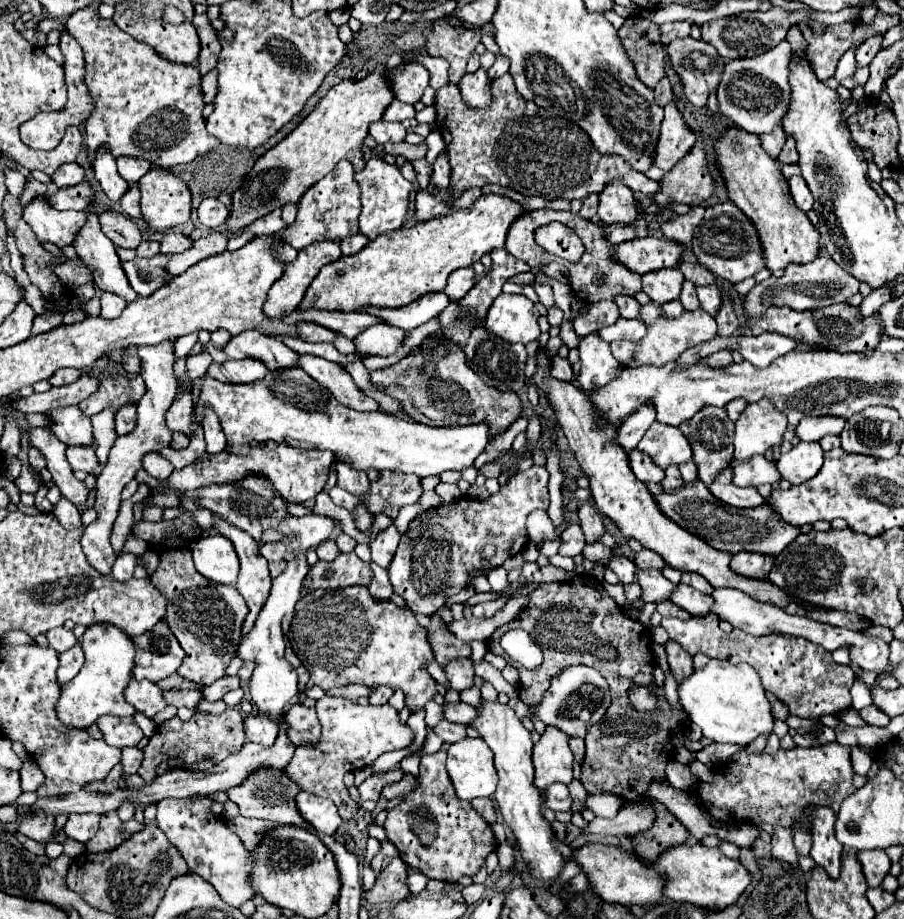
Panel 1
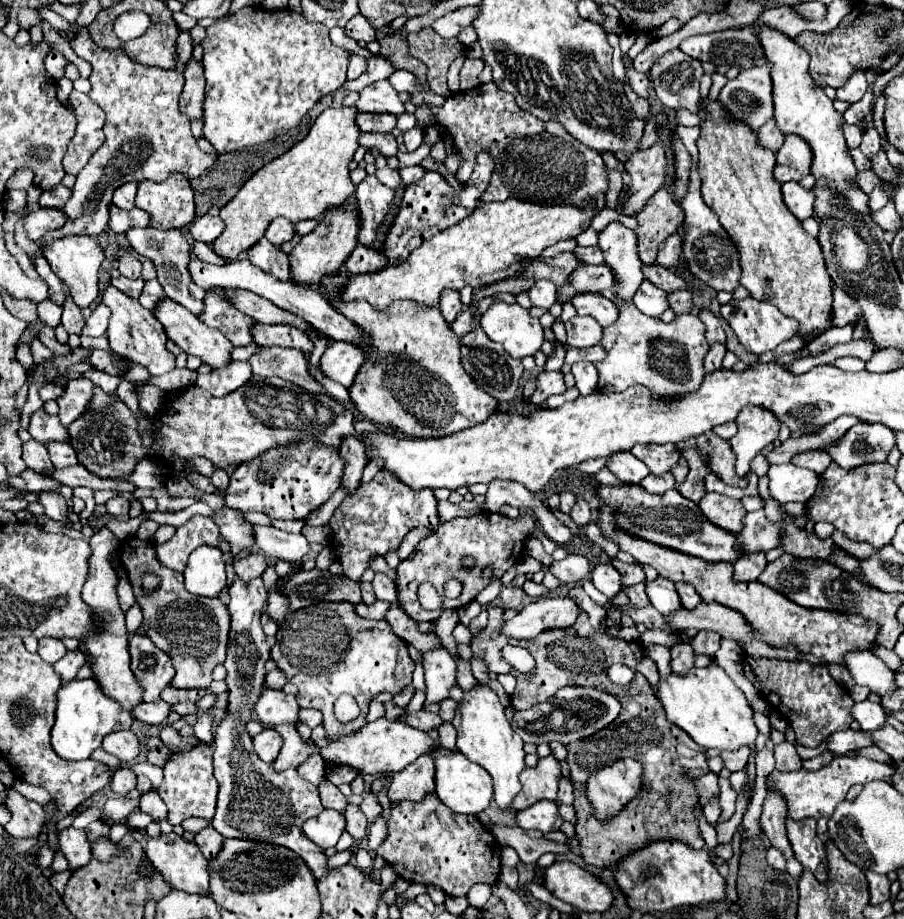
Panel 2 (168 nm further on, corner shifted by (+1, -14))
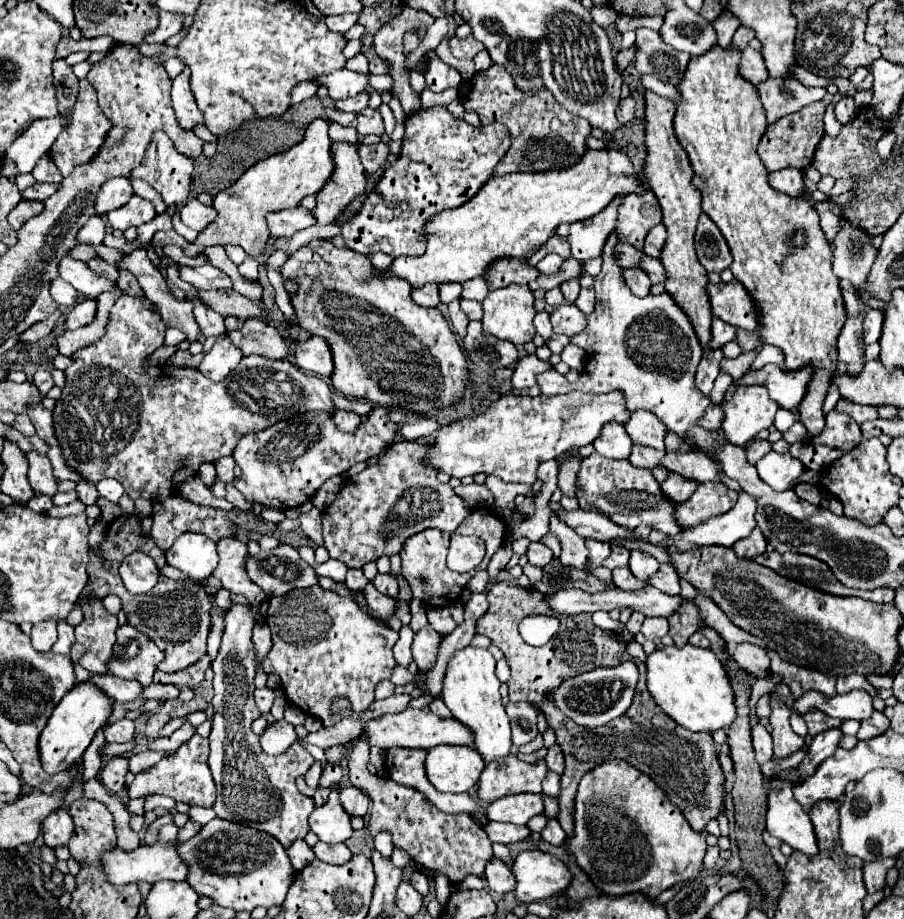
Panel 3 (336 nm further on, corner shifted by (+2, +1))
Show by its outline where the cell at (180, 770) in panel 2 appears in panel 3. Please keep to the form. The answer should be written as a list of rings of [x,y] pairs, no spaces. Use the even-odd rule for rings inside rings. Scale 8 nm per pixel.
[[[196,733],[190,741],[182,743],[174,753],[164,755],[154,767],[150,767],[148,771],[140,773],[138,779],[134,779],[132,787],[128,787],[130,797],[136,797],[136,785],[142,789],[144,795],[160,793],[160,795],[172,797],[176,801],[182,801],[190,807],[194,807],[194,805],[212,807],[216,801],[216,789],[214,789],[212,773],[208,769],[208,739],[200,737]]]

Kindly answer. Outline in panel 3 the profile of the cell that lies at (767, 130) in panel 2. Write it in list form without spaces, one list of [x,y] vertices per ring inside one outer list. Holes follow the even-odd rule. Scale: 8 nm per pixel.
[[[768,77],[768,81],[758,87],[758,95],[760,95],[762,107],[766,111],[768,123],[774,123],[784,115],[802,109],[804,105],[824,99],[826,89],[804,87],[794,77],[786,77],[786,79]]]

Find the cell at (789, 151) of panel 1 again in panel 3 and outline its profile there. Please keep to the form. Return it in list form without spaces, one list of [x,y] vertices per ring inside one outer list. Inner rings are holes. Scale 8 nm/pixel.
[[[827,93],[824,99],[810,103],[806,107],[802,107],[800,111],[778,119],[774,125],[768,125],[768,129],[766,129],[766,133],[760,141],[760,147],[758,147],[760,159],[762,159],[762,163],[766,165],[768,171],[778,171],[778,169],[784,169],[784,167],[806,169],[812,163],[812,155],[816,151],[816,145],[824,137],[822,117],[824,117],[826,105],[830,105],[830,103],[832,103],[832,95]]]

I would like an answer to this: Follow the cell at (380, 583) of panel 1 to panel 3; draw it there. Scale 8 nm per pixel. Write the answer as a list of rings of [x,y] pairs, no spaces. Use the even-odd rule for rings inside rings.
[[[348,569],[348,575],[346,575],[346,585],[350,589],[364,589],[370,581],[364,577],[362,569]]]

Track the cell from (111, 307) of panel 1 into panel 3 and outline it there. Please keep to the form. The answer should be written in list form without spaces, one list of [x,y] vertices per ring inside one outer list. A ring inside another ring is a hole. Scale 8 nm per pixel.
[[[84,299],[80,301],[70,313],[68,313],[68,319],[66,319],[66,329],[78,329],[78,327],[84,327],[88,325],[96,315],[96,301],[94,299]]]

